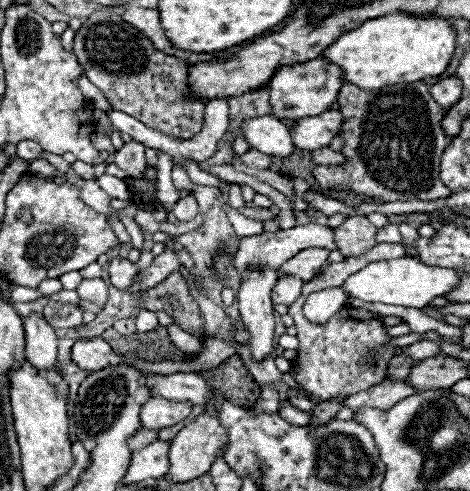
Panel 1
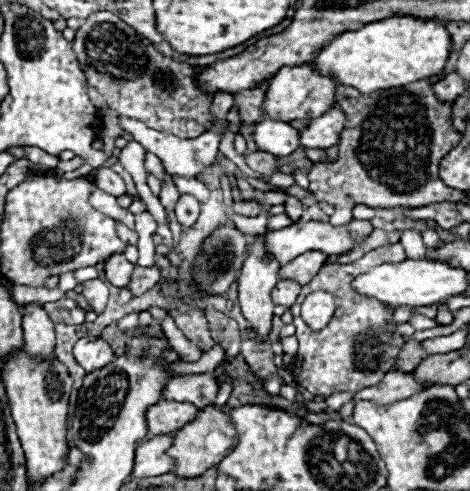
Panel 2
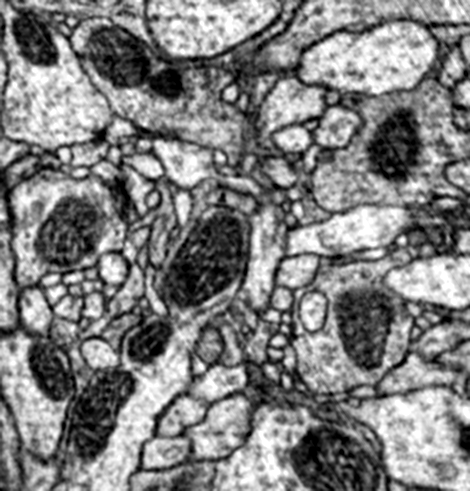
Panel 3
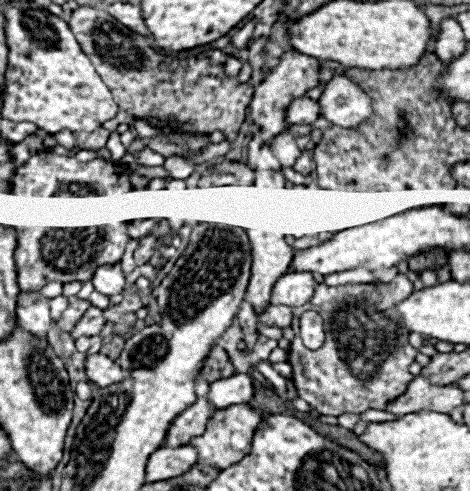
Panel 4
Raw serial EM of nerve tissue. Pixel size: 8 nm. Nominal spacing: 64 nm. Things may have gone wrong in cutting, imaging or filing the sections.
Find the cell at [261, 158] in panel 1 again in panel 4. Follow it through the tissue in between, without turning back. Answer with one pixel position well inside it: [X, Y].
[285, 147]

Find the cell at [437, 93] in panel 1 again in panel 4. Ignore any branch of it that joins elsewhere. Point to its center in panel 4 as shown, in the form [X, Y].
[450, 43]

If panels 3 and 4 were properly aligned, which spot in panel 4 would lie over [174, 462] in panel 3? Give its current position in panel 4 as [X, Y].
[174, 474]

